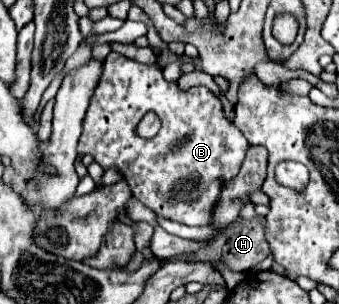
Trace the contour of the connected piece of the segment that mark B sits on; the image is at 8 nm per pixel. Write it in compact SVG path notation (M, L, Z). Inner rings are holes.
M110 52L104 62L104 74L84 118L78 154L94 156L104 170L114 166L130 184L132 196L146 204L154 214L186 226L206 226L210 224L210 214L222 182L234 178L242 166L246 156L246 138L234 124L226 120L220 100L206 86L194 86L188 92L182 92L176 82L164 80L158 64L140 64L136 60L118 56L118 52ZM150 110L158 114L162 128L154 138L144 140L134 132L134 128Z

